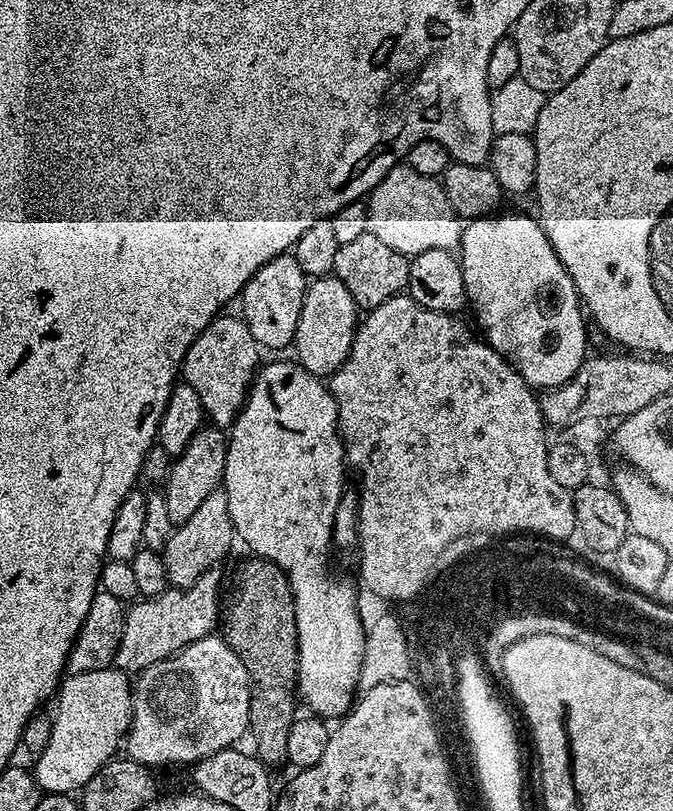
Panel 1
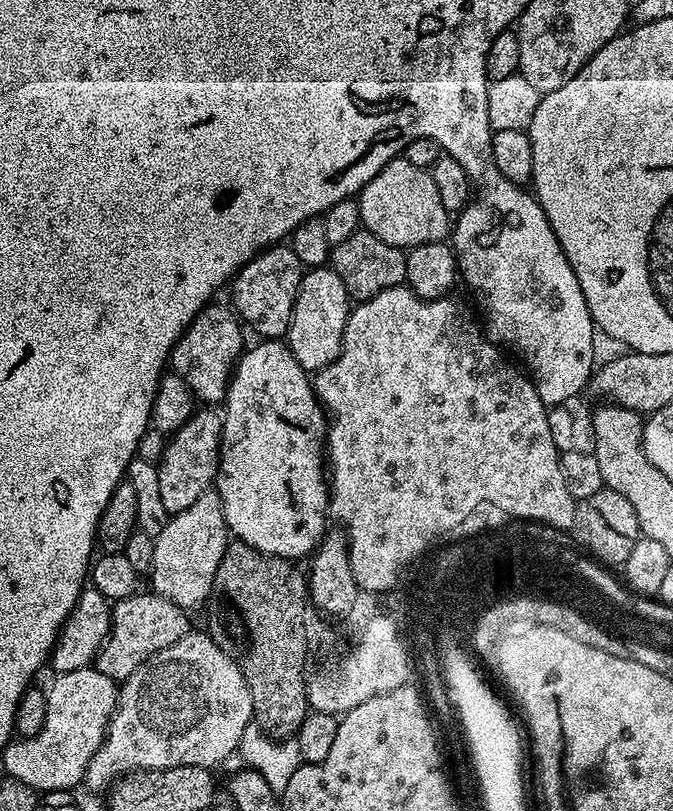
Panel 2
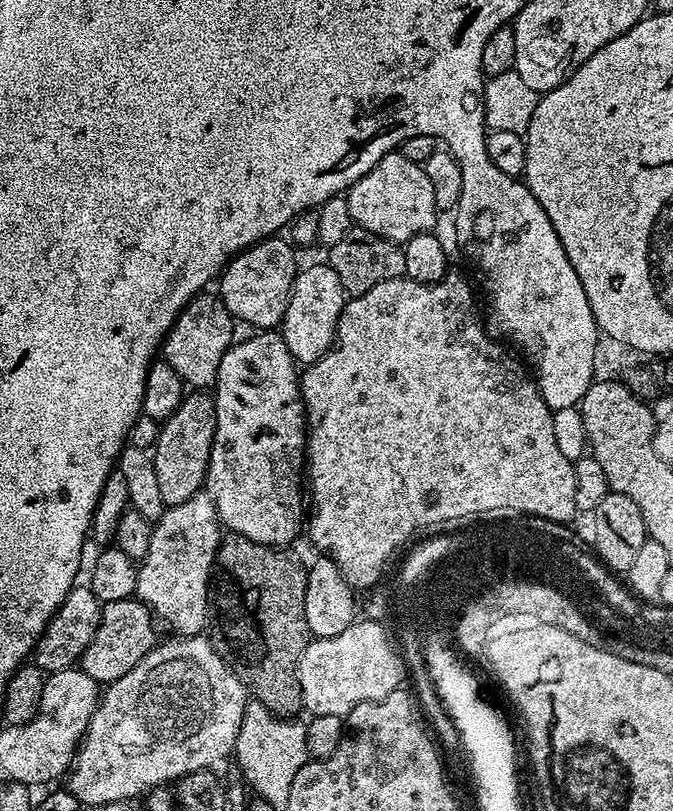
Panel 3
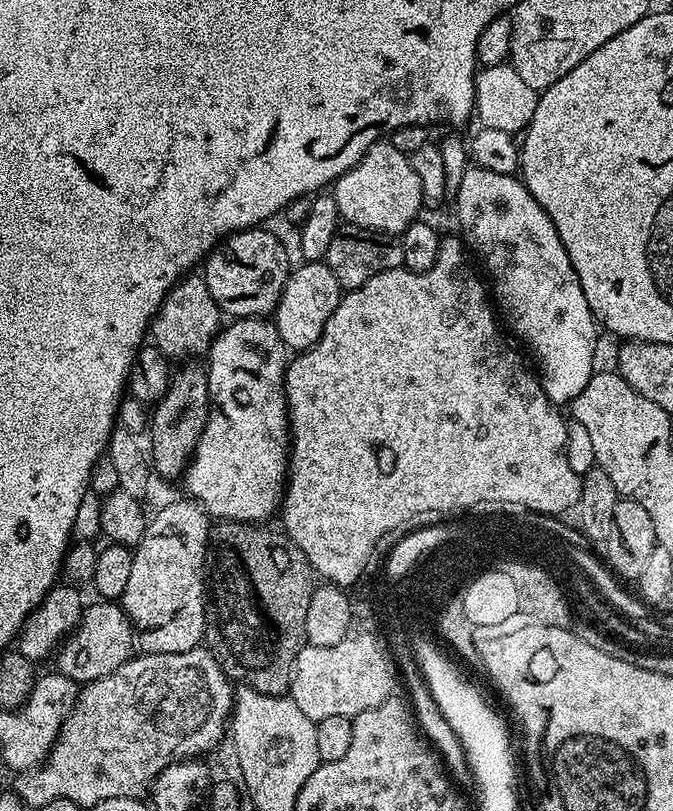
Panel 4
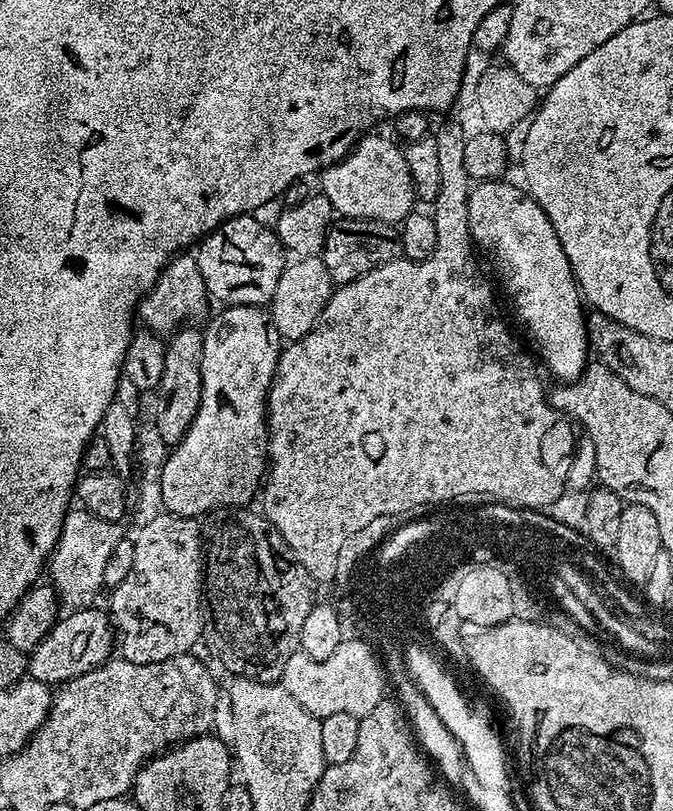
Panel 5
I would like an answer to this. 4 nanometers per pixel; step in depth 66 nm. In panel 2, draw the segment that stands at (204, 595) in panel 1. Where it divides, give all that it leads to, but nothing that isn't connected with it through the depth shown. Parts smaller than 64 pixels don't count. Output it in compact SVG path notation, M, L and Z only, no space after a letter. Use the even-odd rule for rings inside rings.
M140 590L130 598L117 600L111 605L111 610L112 628L100 653L96 655L94 667L106 674L106 678L117 682L130 678L138 666L142 666L154 654L174 646L174 642L178 642L190 631L189 613L151 590Z

